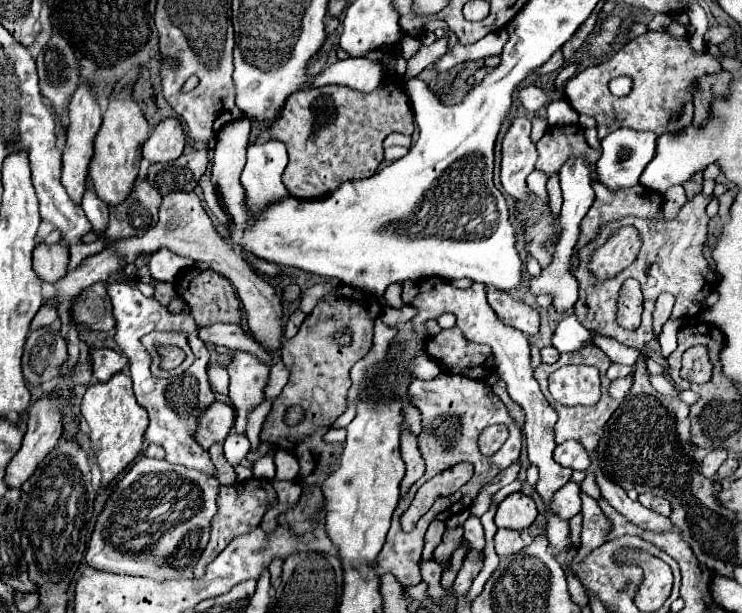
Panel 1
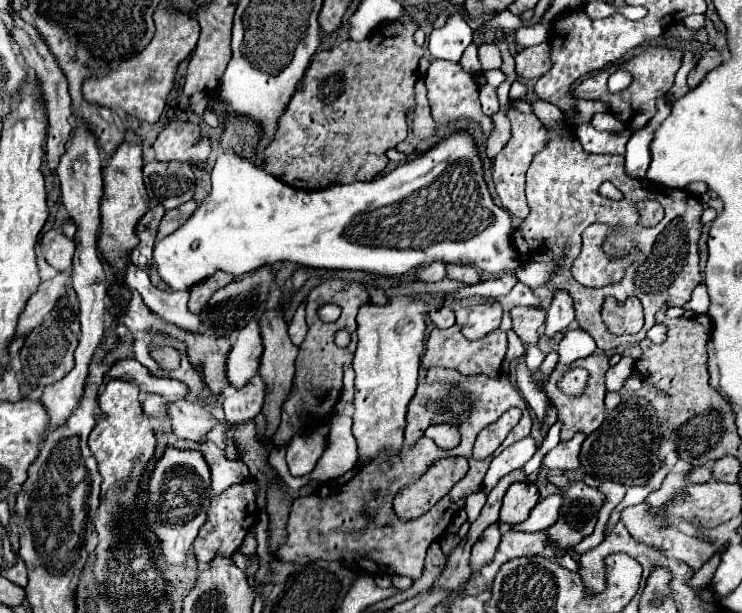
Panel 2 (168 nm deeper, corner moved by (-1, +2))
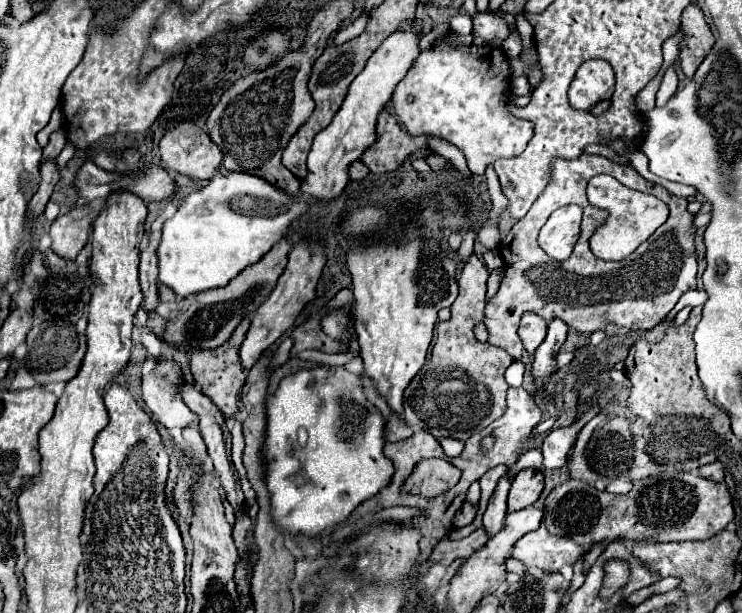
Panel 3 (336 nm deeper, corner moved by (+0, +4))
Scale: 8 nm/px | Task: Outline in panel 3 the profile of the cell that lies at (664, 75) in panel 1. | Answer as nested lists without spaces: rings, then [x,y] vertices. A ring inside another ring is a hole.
[[[590,59],[578,69],[568,91],[568,101],[578,111],[590,111],[584,107],[592,107],[601,100],[609,99],[614,86],[615,74],[610,63],[604,59]]]

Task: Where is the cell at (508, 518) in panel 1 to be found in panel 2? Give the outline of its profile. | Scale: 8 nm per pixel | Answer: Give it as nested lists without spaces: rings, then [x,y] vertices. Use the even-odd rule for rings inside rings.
[[[513,483],[505,497],[503,497],[503,507],[501,507],[501,521],[509,525],[523,523],[531,509],[539,501],[539,491],[531,483]]]

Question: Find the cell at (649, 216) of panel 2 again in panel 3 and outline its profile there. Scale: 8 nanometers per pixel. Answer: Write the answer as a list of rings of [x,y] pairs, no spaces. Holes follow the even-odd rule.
[[[596,175],[588,183],[588,201],[598,209],[608,211],[607,221],[600,225],[590,237],[592,253],[604,261],[620,261],[628,257],[640,243],[644,243],[667,220],[669,215],[669,209],[664,201],[660,201],[653,195],[632,191],[620,185],[610,175]]]

